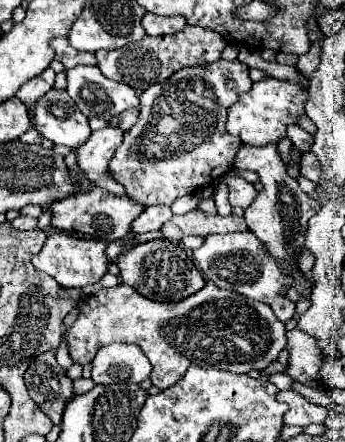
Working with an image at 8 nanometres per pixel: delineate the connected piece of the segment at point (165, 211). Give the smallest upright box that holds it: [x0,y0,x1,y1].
[132,205,172,235]

